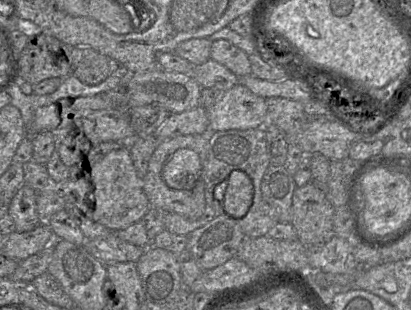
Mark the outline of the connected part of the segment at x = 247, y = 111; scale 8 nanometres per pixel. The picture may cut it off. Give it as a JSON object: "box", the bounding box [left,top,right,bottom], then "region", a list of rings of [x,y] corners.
{"box":[207,83,268,131],"region":[[[238,83],[207,110],[209,131],[263,128],[268,123],[266,98]]]}

